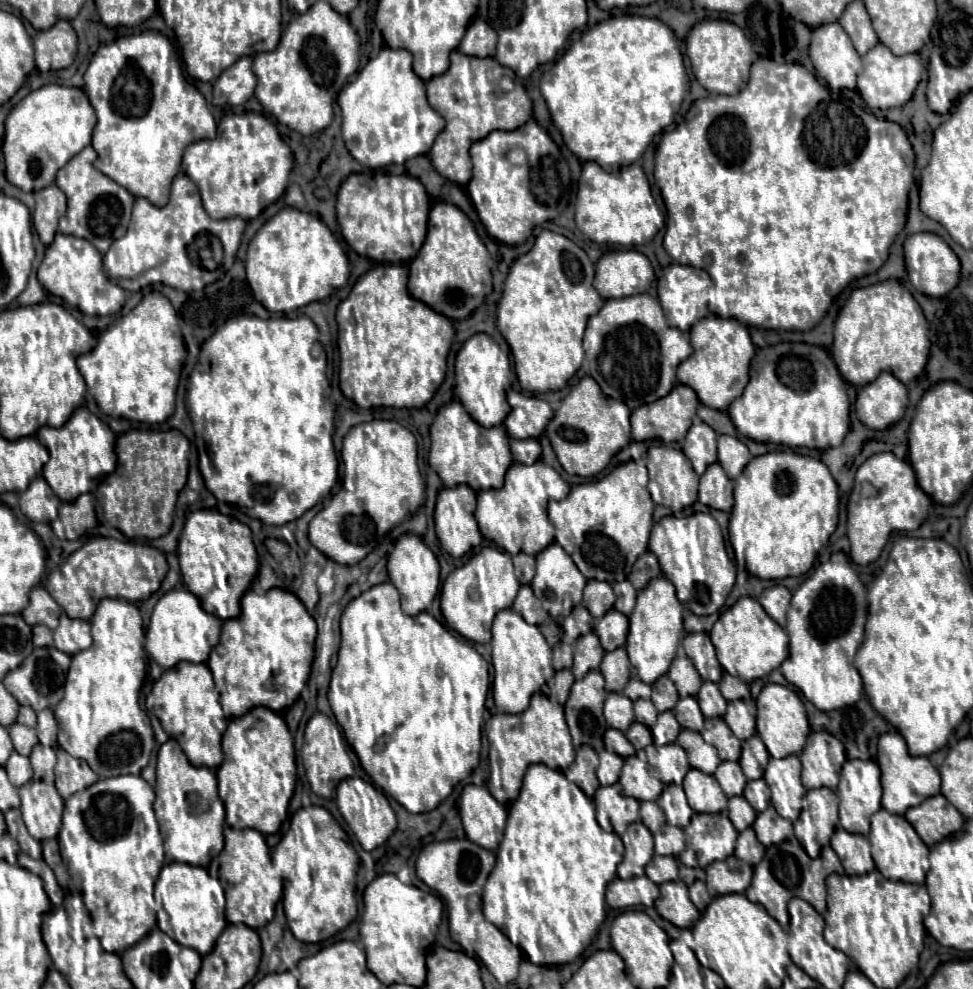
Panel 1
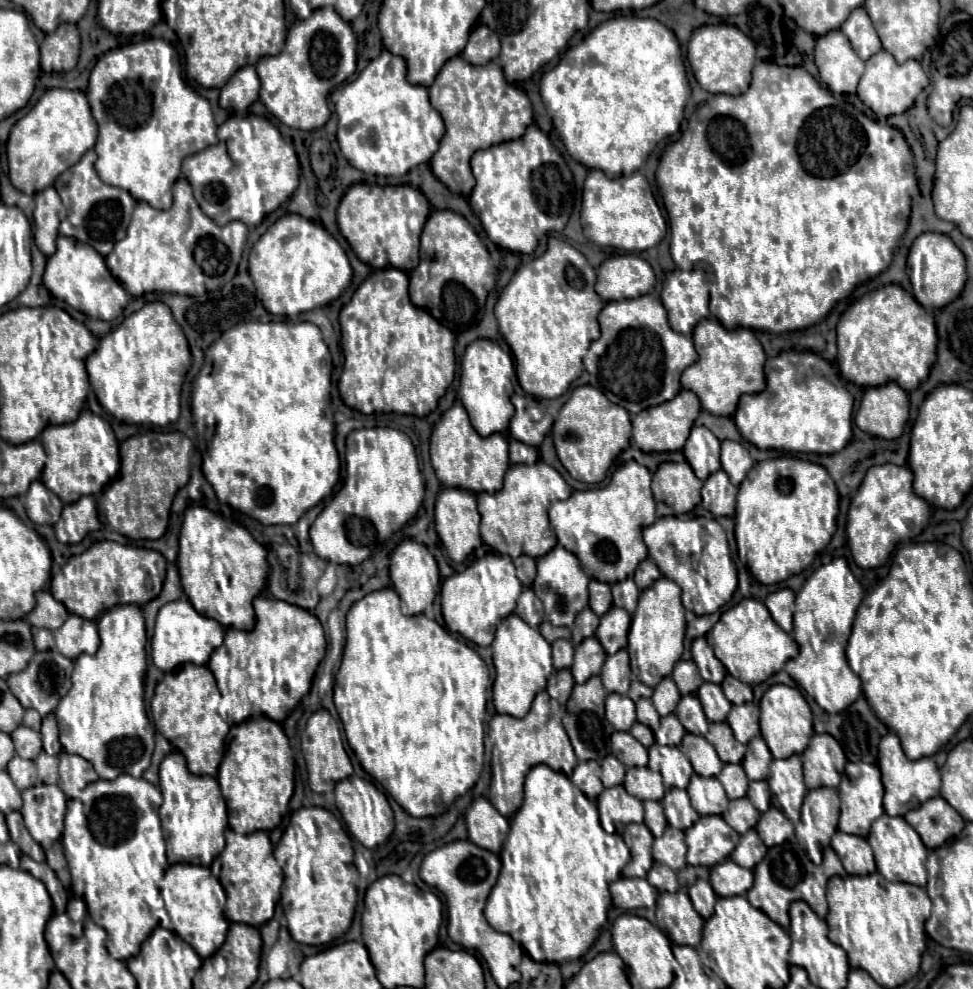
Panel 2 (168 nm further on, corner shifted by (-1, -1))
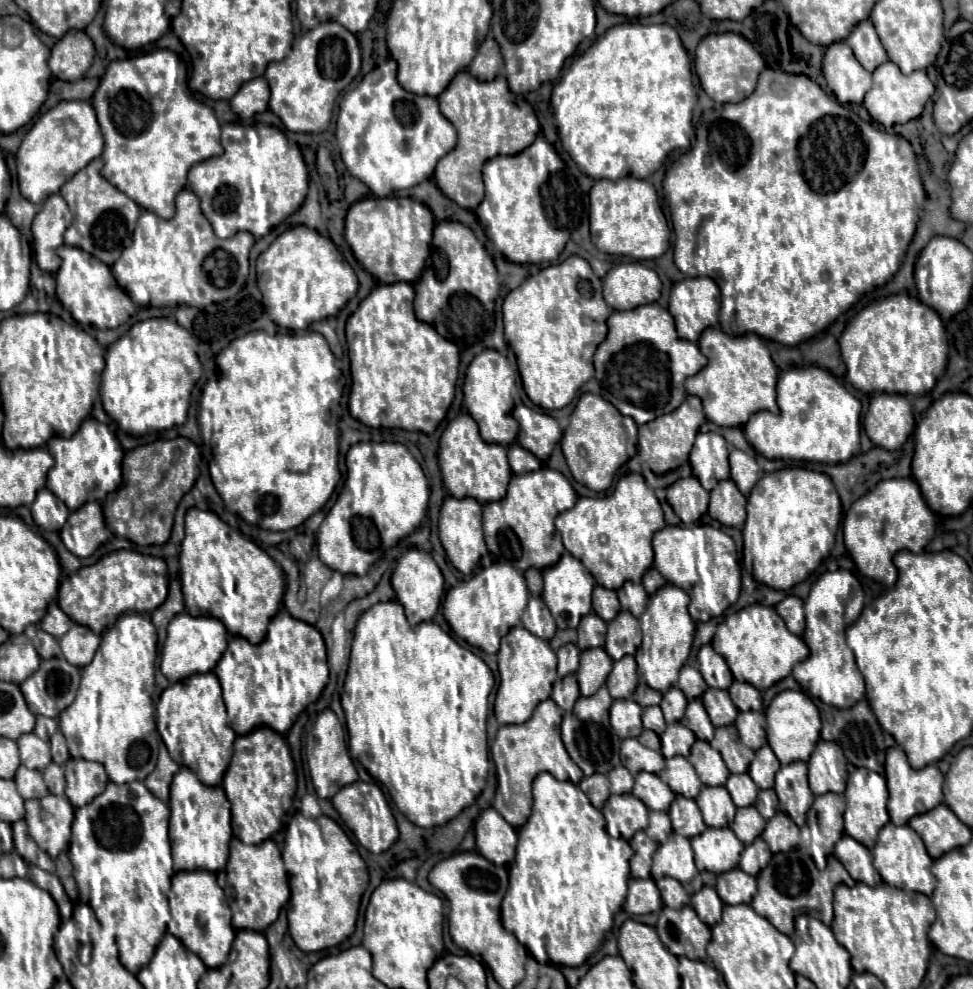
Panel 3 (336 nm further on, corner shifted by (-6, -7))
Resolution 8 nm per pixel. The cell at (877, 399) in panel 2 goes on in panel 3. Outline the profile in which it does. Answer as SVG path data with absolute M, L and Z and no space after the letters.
M874 395L864 419L864 429L874 445L890 451L900 449L914 431L914 413L910 401L904 395Z

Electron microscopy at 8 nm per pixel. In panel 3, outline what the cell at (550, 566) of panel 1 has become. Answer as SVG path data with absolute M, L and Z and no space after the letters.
M568 551L562 553L560 561L548 569L542 571L544 577L544 593L542 599L546 601L558 629L578 627L580 619L592 611L592 589L594 589L594 577L584 569L584 565L572 557Z

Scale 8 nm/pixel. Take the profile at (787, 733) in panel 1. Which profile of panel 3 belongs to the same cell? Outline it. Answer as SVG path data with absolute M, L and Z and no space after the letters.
M782 691L778 693L766 709L768 719L768 745L772 747L774 755L780 759L782 765L792 761L808 761L814 751L814 745L820 739L820 713L812 699L802 691Z

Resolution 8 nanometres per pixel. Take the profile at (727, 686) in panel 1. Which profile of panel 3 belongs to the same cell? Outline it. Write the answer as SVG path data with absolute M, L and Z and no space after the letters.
M734 681L728 689L734 705L740 709L740 711L762 711L762 695L756 687L748 685L748 683L740 683L740 681Z

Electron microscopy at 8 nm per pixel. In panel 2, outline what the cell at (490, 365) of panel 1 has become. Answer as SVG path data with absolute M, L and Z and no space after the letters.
M475 339L463 355L461 361L461 385L459 385L459 400L469 413L469 419L479 431L479 435L491 433L507 433L507 423L513 415L513 405L509 401L514 393L512 380L515 375L515 366L512 357L509 357L499 345L491 339Z

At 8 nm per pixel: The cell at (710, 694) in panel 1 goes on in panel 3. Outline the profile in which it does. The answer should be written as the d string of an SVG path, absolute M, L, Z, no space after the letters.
M708 689L702 697L704 707L708 709L708 715L712 717L712 723L718 725L732 725L738 717L736 705L732 705L732 699L722 689Z

